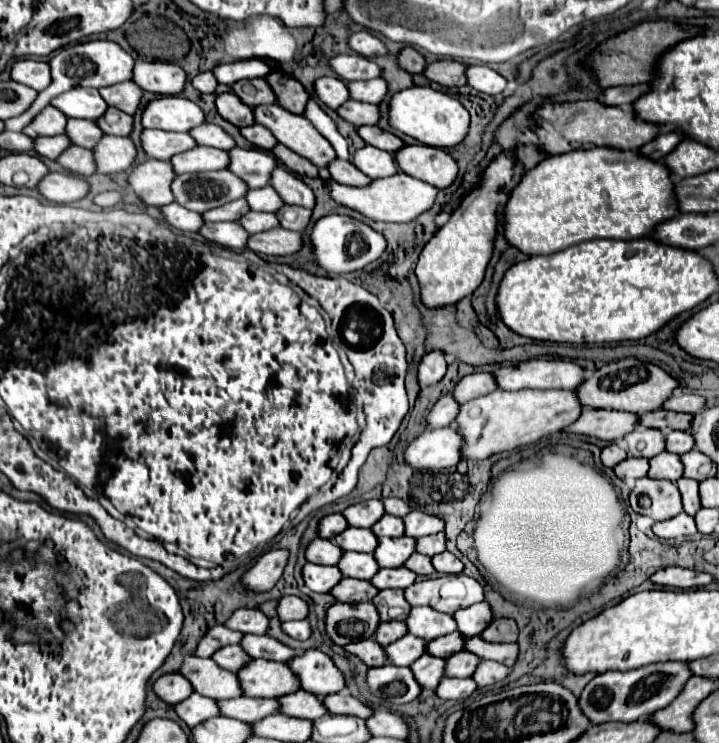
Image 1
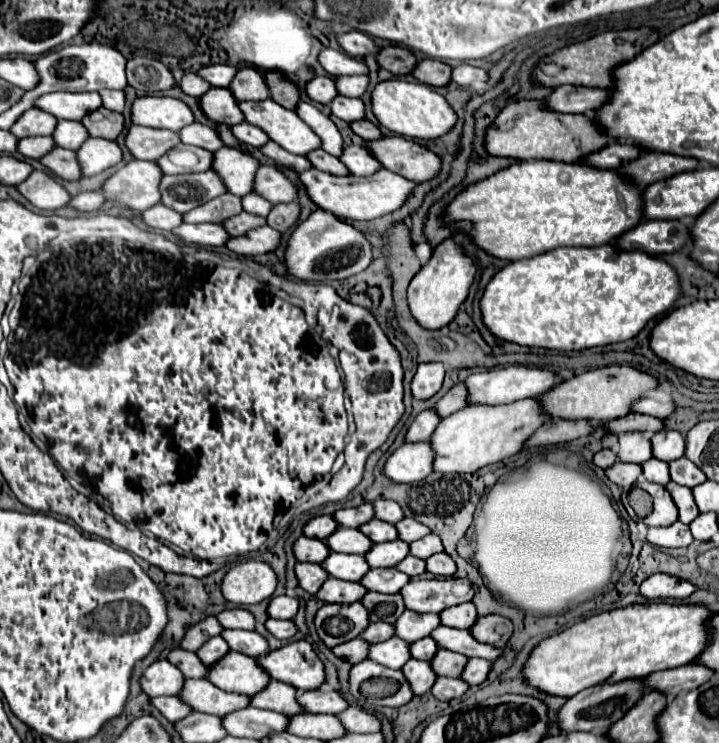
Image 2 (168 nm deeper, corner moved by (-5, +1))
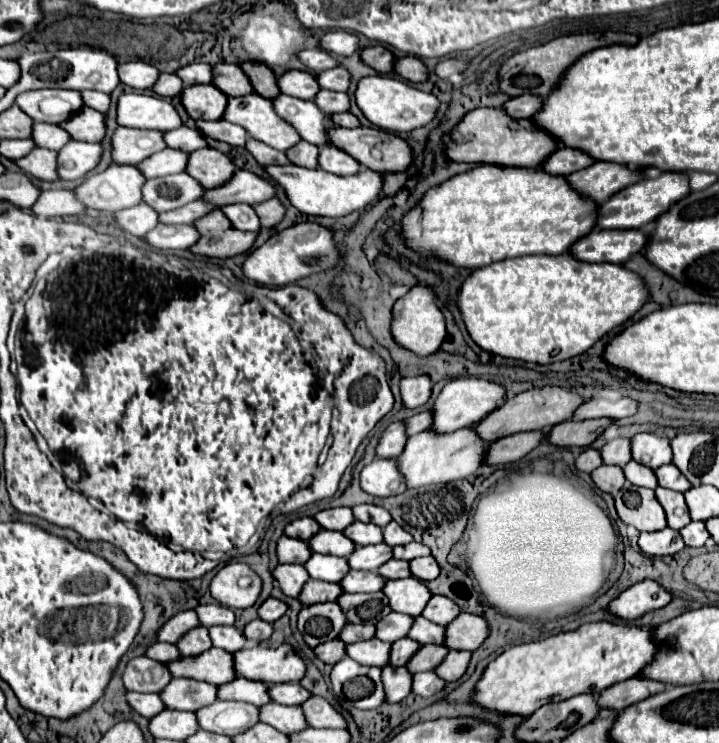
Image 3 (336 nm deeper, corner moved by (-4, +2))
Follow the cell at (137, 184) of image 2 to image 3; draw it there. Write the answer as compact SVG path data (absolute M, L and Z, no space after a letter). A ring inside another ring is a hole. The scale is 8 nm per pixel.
M112 164L100 174L84 180L74 194L88 208L102 212L118 212L142 202L142 186L146 176L130 164Z

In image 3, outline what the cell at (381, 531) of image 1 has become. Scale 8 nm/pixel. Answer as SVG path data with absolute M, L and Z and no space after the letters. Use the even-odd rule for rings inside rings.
M354 522L350 524L344 534L356 542L358 546L368 546L368 544L380 544L384 540L382 528L376 524L364 524L364 522Z

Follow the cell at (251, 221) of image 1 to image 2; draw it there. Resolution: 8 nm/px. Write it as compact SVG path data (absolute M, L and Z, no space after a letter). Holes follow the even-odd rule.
M239 213L237 217L229 217L229 221L223 221L221 225L225 225L225 231L235 237L235 235L243 235L251 229L257 229L259 225L265 225L265 219L263 217L255 217L255 215L249 215L249 213Z

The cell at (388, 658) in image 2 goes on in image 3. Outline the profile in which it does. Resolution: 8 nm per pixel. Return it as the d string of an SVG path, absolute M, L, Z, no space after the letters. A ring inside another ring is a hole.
M378 638L372 640L364 640L364 642L356 642L356 644L348 644L346 652L352 660L360 662L360 664L368 664L368 666L378 666L384 668L390 664L390 652L392 652L392 644L386 644Z

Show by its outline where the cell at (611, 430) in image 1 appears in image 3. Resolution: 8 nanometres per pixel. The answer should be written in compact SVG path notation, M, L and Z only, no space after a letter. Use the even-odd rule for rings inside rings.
M532 430L532 432L520 432L510 434L506 438L500 438L492 442L490 456L486 464L506 464L516 462L522 456L526 456L530 450L534 450L538 444L546 440L546 430Z

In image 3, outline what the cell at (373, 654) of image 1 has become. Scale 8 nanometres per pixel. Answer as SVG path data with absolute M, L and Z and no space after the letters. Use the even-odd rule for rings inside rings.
M336 638L336 640L330 640L328 644L316 646L314 652L316 652L316 656L322 662L326 662L326 664L338 664L346 656L346 644L340 638Z

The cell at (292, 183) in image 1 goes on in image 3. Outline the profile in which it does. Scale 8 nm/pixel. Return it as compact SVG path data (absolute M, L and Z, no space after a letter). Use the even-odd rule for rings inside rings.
M238 170L236 176L232 176L230 184L224 184L224 188L206 190L204 200L216 200L218 204L234 204L234 202L246 202L246 204L260 204L264 200L270 200L276 196L276 186L248 170Z

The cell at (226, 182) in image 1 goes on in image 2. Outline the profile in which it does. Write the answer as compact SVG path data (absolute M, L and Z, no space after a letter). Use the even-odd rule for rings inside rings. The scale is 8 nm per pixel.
M213 171L163 175L161 179L161 203L177 213L187 213L223 193L225 185Z

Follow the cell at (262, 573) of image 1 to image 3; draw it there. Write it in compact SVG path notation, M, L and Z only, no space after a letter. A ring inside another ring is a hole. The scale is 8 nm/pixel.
M232 562L232 564L226 564L224 568L218 570L218 574L214 576L214 580L210 584L210 592L212 592L212 598L216 602L220 602L222 606L250 608L256 604L256 600L262 592L262 580L256 576L256 572L248 564ZM242 576L250 576L252 586L242 588L238 584L238 580Z

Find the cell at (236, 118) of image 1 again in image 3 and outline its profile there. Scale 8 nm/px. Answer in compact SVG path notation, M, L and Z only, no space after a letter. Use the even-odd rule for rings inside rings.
M214 84L188 86L182 94L182 104L194 120L222 120L228 104L228 96Z

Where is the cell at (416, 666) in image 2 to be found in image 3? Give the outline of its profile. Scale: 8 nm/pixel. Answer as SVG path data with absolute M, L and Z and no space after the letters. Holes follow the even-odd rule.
M388 666L384 672L384 688L388 692L388 702L400 702L412 692L412 674L406 666Z

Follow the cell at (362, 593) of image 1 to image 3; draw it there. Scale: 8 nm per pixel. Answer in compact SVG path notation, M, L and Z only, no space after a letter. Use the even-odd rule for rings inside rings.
M308 580L308 584L304 584L298 600L306 606L310 604L318 604L318 602L330 602L336 600L338 596L342 596L344 590L340 584L332 584L332 582L320 582L320 580Z

